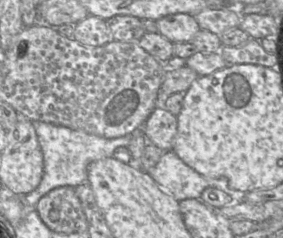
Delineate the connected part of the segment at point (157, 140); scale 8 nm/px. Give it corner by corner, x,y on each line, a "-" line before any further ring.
155,108
142,126
142,130
149,143
163,151
170,151
177,133
177,116
164,108

